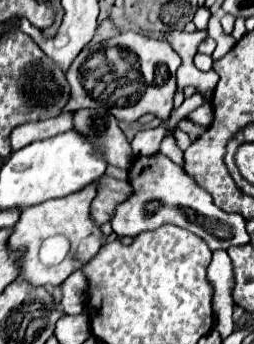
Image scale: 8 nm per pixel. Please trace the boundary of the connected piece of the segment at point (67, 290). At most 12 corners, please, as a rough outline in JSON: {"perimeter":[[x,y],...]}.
{"perimeter":[[73,271],[61,283],[61,307],[85,313],[85,275]]}

